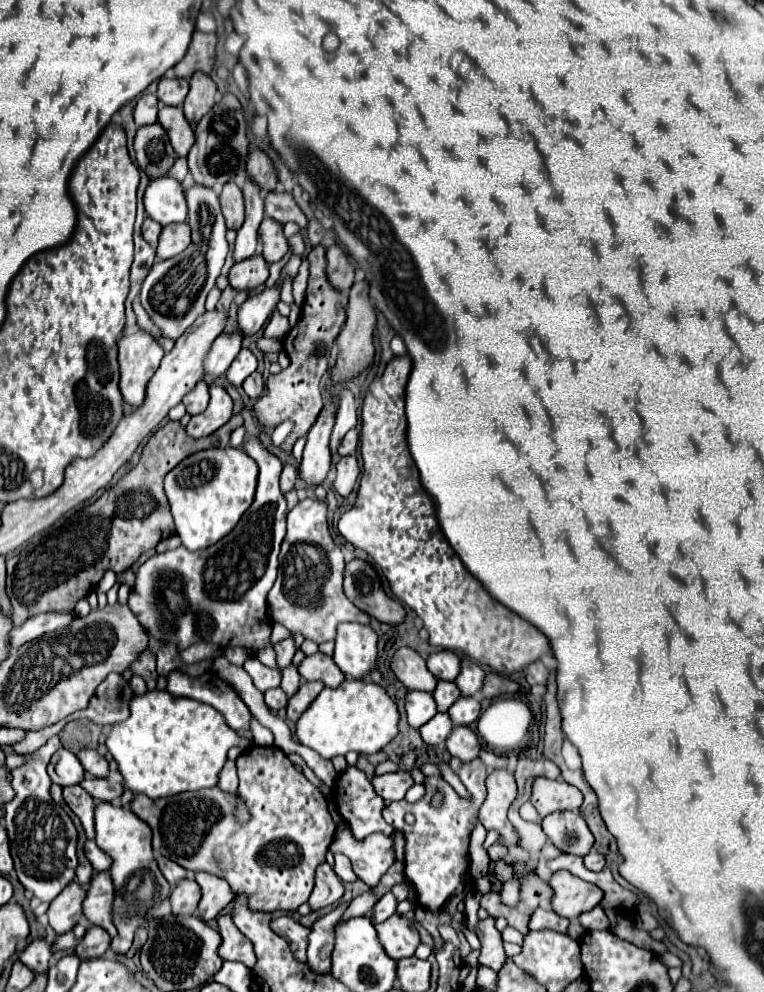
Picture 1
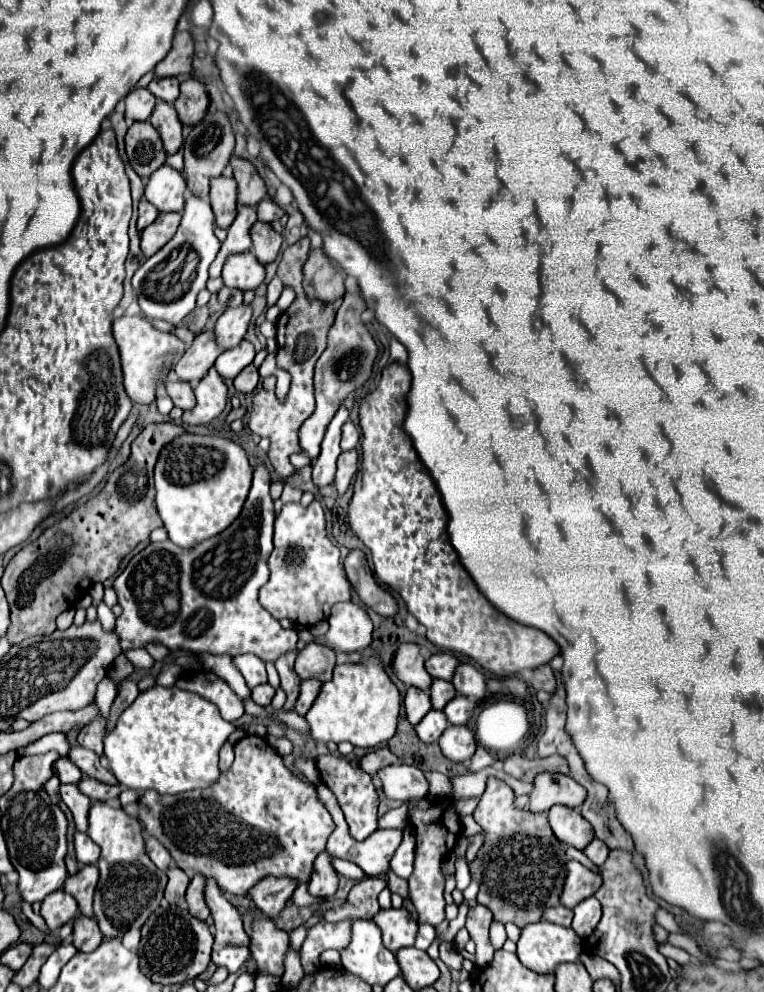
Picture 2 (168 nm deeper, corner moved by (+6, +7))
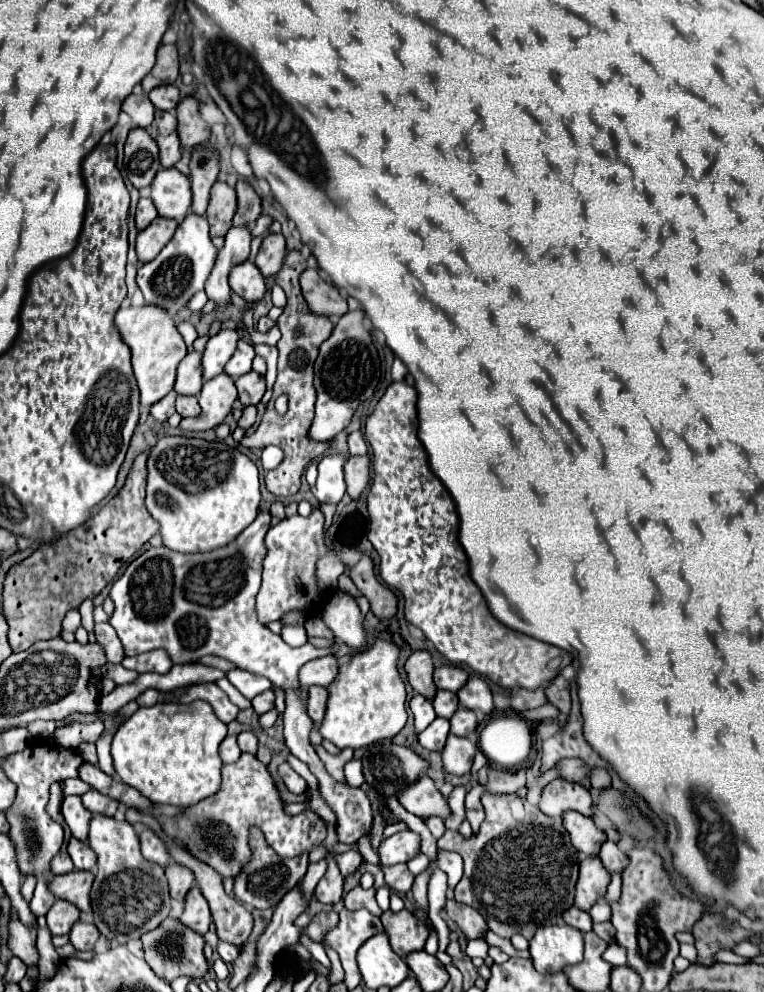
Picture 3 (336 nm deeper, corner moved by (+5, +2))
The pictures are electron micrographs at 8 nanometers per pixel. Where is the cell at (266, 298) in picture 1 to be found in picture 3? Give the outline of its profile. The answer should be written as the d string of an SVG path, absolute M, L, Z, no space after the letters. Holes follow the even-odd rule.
M220 330L216 336L212 336L206 344L204 356L202 356L202 374L204 380L210 380L218 374L222 374L226 362L234 354L234 346L238 344L240 336L236 330Z

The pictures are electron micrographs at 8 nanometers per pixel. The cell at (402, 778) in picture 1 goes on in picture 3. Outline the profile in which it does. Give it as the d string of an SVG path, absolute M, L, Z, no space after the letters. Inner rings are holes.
M422 774L414 784L410 784L410 788L404 788L398 794L398 802L408 812L412 812L420 818L428 818L428 816L448 818L450 816L446 798L436 790L434 782L426 774Z

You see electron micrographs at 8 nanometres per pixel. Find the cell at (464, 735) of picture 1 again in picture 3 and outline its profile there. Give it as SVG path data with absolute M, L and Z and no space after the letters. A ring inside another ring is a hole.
M450 734L448 742L446 742L444 750L442 750L444 768L450 774L456 774L456 776L468 774L470 768L472 768L472 760L474 760L476 750L478 748L470 738L458 738L458 736Z

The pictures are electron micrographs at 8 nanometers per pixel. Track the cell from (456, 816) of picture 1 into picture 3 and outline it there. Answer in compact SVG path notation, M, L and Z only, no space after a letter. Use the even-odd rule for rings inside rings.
M426 868L424 872L420 872L416 876L414 886L412 886L412 896L414 896L416 908L422 910L422 912L428 912L428 882L430 882L430 876L432 876L432 868Z

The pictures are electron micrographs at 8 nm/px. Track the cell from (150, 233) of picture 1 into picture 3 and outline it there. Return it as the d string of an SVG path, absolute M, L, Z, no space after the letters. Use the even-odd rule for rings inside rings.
M140 198L138 208L136 208L136 228L144 230L156 216L158 216L158 212L156 212L152 200L150 198Z

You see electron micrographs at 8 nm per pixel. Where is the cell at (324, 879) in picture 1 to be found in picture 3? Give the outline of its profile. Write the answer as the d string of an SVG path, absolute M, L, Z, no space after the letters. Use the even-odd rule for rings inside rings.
M326 854L326 862L328 862L328 870L322 876L322 880L318 882L318 886L314 890L314 896L322 904L336 904L342 898L344 878L342 878L342 874L338 870L338 864L334 862L332 854Z

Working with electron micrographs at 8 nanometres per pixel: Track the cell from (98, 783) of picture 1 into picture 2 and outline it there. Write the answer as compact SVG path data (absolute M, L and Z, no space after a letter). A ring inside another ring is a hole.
M83 777L77 787L81 789L81 793L85 793L93 801L111 801L111 799L119 797L119 793L123 791L123 787L119 787L119 785L115 785L115 787L105 785L105 783L99 783L99 781L89 779L89 777Z

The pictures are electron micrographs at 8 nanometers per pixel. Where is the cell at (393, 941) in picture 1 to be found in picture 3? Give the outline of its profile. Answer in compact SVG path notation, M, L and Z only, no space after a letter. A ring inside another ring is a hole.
M402 910L402 912L384 912L380 916L382 924L384 924L384 932L388 934L390 946L398 956L406 956L414 950L422 950L424 942L428 938L428 928L424 924L424 920L418 920L410 910Z

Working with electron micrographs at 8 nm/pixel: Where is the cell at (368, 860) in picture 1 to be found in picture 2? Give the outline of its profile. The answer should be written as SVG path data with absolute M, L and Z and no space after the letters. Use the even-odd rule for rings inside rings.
M323 783L317 785L317 797L319 797L319 801L327 807L327 811L331 813L333 823L335 823L335 831L331 833L329 843L327 843L329 855L357 863L357 865L365 871L365 875L381 875L381 873L387 873L387 871L389 871L389 861L391 861L393 853L397 851L397 847L401 845L403 831L401 831L401 829L381 829L381 831L375 831L373 835L369 835L369 839L365 839L365 841L355 841L355 839L349 835L347 823L345 823L345 819L343 819L343 811L341 811L341 807L339 807L335 795L329 791L327 785L323 785Z

